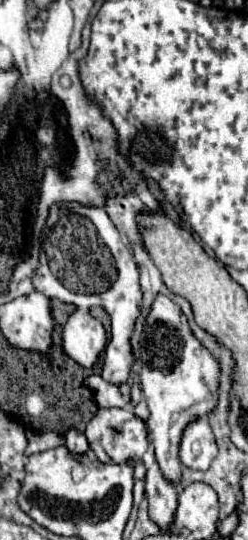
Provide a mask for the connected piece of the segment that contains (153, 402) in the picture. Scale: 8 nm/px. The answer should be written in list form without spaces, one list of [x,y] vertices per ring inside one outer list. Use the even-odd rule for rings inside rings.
[[[177,313],[177,319],[173,321],[171,327],[165,327],[161,321],[155,319],[161,317],[151,315],[145,325],[149,337],[139,373],[139,383],[151,413],[147,421],[147,429],[151,431],[157,463],[161,467],[163,477],[173,485],[179,485],[181,481],[179,443],[183,437],[183,429],[195,419],[207,417],[211,411],[217,409],[221,369],[219,369],[219,361],[197,341],[183,313]],[[161,329],[165,331],[163,349],[161,349]]]

